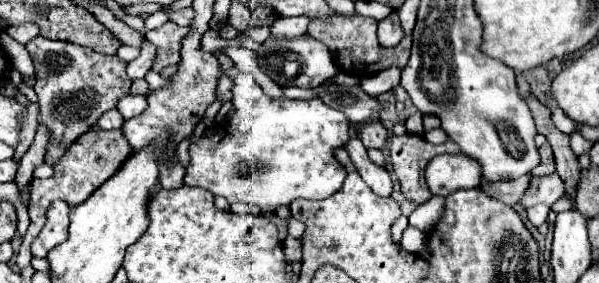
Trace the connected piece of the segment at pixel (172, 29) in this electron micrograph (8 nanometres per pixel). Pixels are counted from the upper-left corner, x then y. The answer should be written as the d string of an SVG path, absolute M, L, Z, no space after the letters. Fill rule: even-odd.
M168 21L164 23L164 26L150 30L146 34L146 38L158 48L152 70L160 72L164 66L176 65L176 62L180 61L179 50L188 30L189 27L176 26L173 22Z

